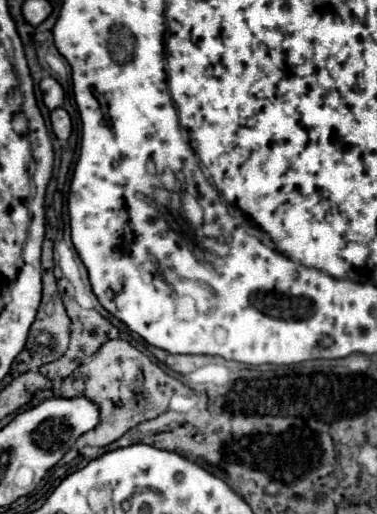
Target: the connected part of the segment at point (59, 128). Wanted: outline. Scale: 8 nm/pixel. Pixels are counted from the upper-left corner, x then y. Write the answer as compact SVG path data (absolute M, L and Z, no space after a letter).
M55 109L51 111L51 127L53 127L53 133L57 135L57 139L65 141L69 139L71 135L71 117L65 109Z

